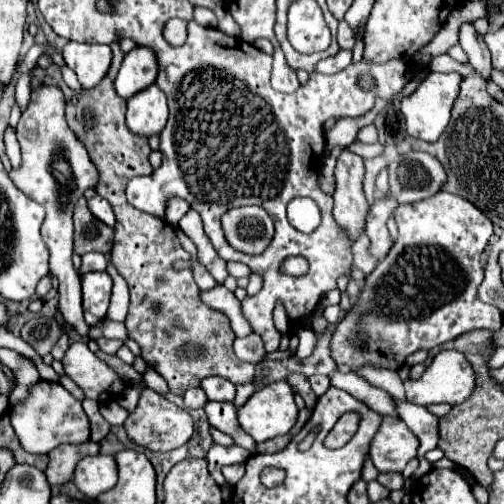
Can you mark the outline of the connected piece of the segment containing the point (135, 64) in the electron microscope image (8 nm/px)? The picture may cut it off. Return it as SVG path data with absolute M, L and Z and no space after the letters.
M137 45L123 59L119 75L115 79L115 89L123 99L129 99L137 91L155 83L157 73L159 73L159 65L155 53L147 47Z

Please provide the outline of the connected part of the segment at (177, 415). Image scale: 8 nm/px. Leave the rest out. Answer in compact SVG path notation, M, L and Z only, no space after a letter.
M145 389L141 393L141 399L135 407L133 413L129 413L127 421L125 421L125 429L131 441L135 441L141 447L147 447L151 451L167 451L167 449L175 449L181 443L185 443L191 433L193 433L193 419L185 409L175 407L173 403L169 403L165 397L161 397L159 393L155 393L153 389Z

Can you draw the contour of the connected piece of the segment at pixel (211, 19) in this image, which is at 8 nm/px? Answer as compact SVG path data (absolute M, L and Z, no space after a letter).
M195 7L195 21L207 27L215 27L217 25L217 17L209 7Z

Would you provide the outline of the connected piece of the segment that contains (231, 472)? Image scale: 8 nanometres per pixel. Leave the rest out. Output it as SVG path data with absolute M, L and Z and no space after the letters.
M227 465L221 471L223 471L223 477L227 479L229 485L235 485L243 477L243 465Z

